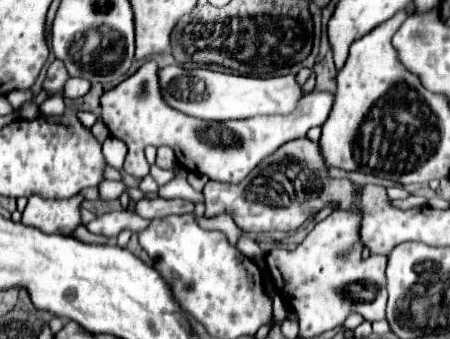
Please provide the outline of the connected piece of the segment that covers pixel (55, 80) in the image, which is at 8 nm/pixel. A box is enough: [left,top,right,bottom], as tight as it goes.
[43,59,69,91]

